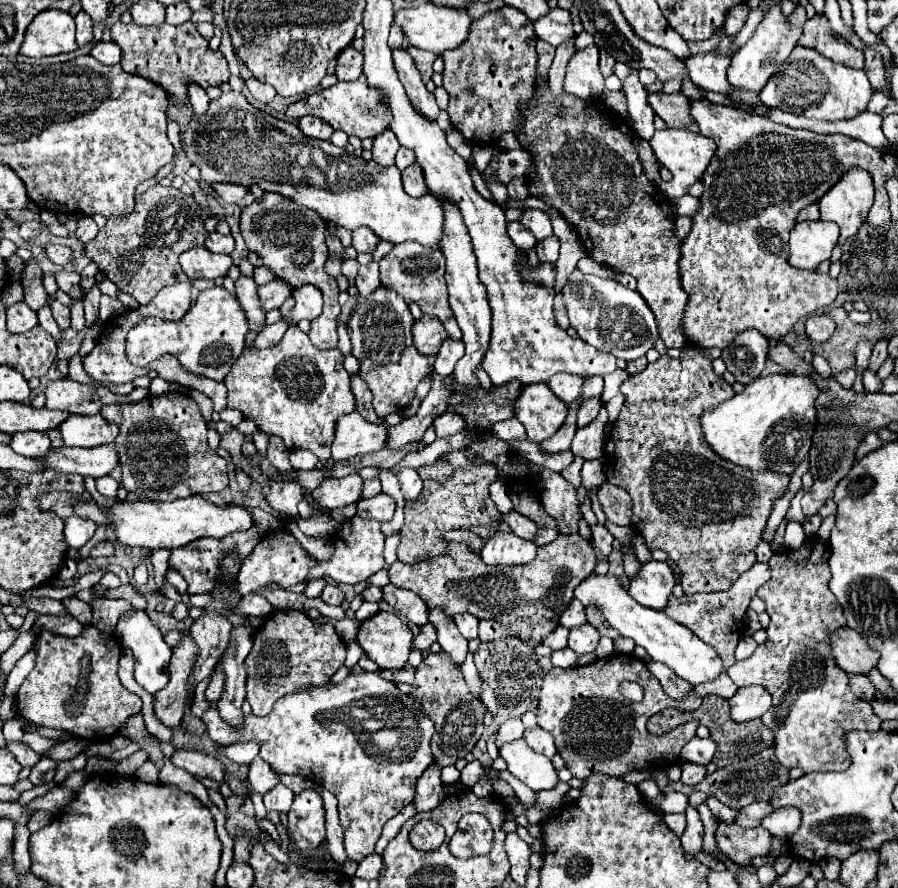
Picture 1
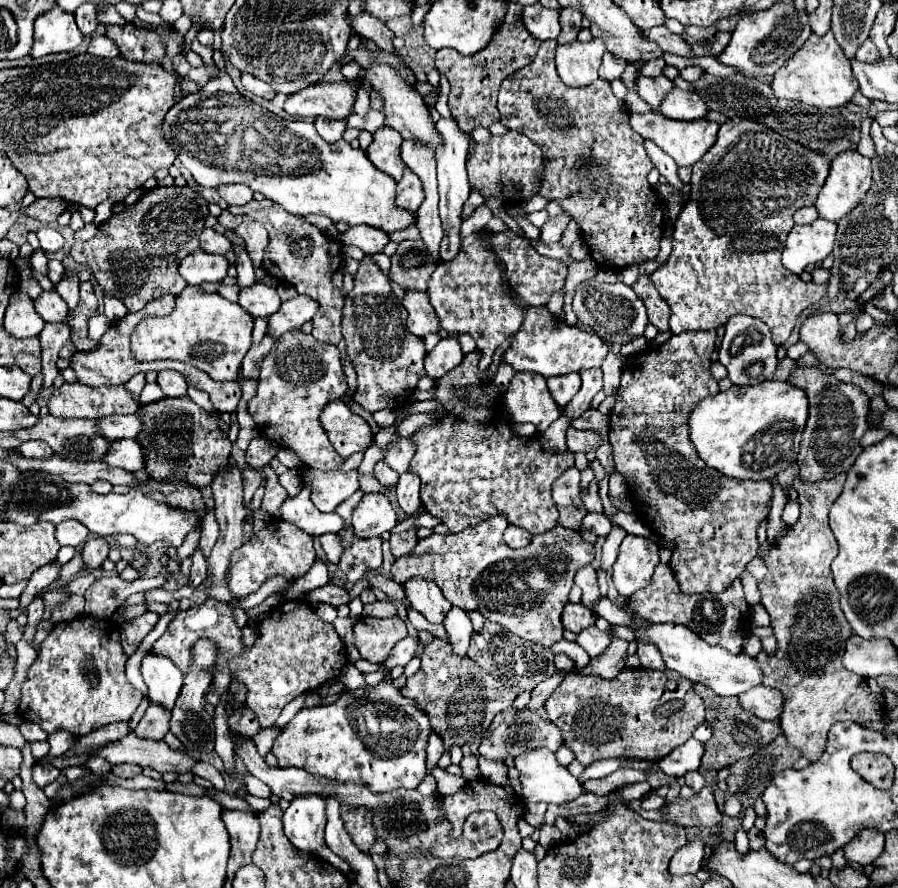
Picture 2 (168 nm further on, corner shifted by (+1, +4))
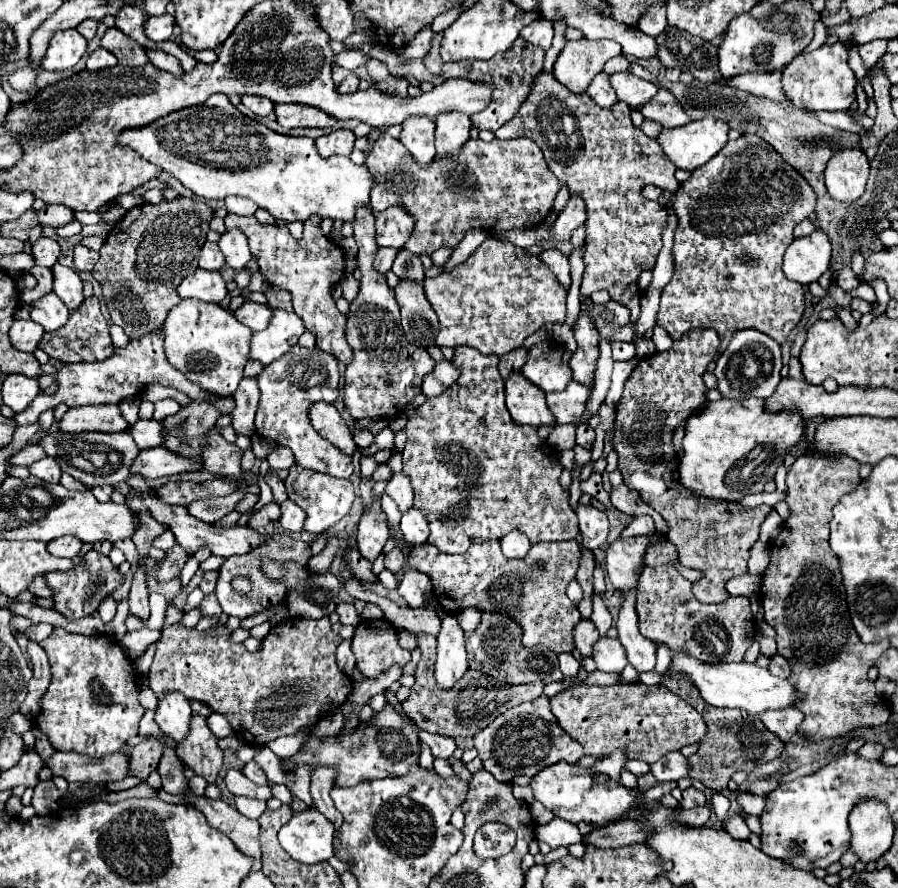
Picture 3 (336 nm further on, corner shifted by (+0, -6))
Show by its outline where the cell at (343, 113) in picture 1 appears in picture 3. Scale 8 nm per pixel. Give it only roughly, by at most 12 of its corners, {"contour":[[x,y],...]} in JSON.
{"contour":[[275,105],[281,127],[333,127],[323,111],[303,105]]}

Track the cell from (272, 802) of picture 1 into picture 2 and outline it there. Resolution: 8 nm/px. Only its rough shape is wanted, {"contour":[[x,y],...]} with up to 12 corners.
{"contour":[[246,775],[250,795],[272,795],[266,783]]}

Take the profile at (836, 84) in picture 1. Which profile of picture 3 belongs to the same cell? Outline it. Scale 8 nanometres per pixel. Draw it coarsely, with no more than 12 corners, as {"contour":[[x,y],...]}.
{"contour":[[843,43],[797,55],[783,87],[803,111],[845,111],[855,73]]}

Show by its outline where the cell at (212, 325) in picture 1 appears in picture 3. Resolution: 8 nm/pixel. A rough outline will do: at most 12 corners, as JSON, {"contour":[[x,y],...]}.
{"contour":[[199,299],[169,311],[165,355],[219,397],[243,379],[251,329]]}

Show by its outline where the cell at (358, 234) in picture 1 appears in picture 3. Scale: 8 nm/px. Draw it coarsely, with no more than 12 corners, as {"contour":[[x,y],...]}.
{"contour":[[379,249],[373,261],[379,273],[391,271],[395,249]]}

